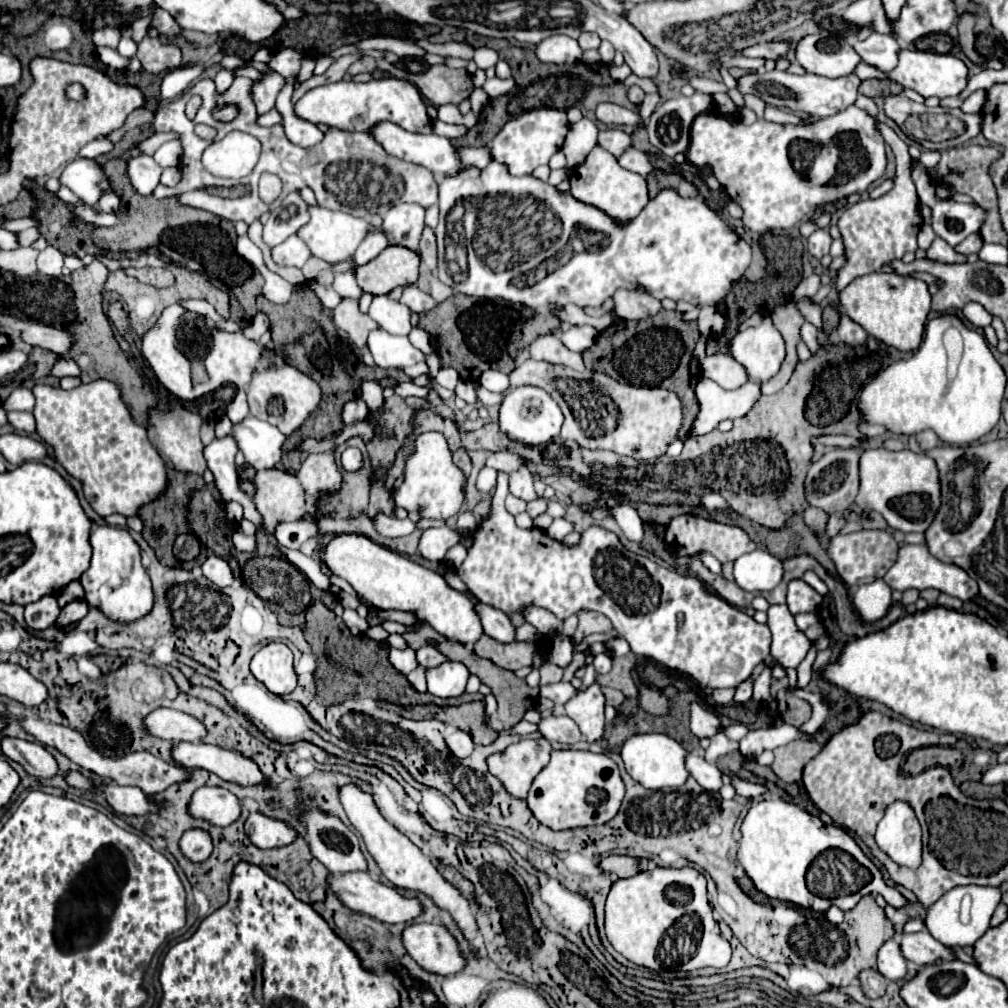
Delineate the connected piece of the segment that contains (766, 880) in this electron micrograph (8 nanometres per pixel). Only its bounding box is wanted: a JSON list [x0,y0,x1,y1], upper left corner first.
[738,798,908,912]

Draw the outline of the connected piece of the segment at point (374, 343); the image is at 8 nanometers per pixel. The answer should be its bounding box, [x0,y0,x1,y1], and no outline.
[368,330,424,369]

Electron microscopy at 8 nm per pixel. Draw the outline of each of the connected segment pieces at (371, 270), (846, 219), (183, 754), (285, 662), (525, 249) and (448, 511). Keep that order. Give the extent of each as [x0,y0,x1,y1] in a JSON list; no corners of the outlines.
[[354,246,420,294],[836,122,922,292],[172,742,264,786],[250,642,296,696],[434,156,752,312],[394,432,464,520]]

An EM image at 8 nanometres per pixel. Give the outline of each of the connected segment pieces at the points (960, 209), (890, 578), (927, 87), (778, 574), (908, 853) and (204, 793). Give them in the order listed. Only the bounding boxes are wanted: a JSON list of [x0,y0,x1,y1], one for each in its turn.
[[932,200,986,248],[882,544,978,600],[854,50,968,98],[734,550,782,590],[874,802,922,868],[188,788,240,826]]

